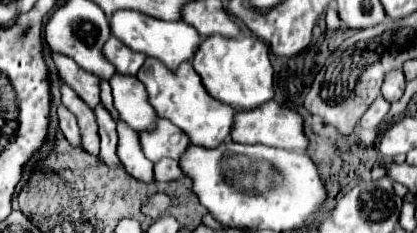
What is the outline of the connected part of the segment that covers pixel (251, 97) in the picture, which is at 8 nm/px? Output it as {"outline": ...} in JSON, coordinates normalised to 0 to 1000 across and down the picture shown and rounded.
{"outline":[[[504,150],[480,185],[470,236],[460,245],[460,288],[470,296],[470,313],[480,313],[494,391],[532,442],[580,468],[609,468],[657,416],[657,296],[643,245],[643,193],[619,159],[600,150],[542,167],[532,150]]]}

